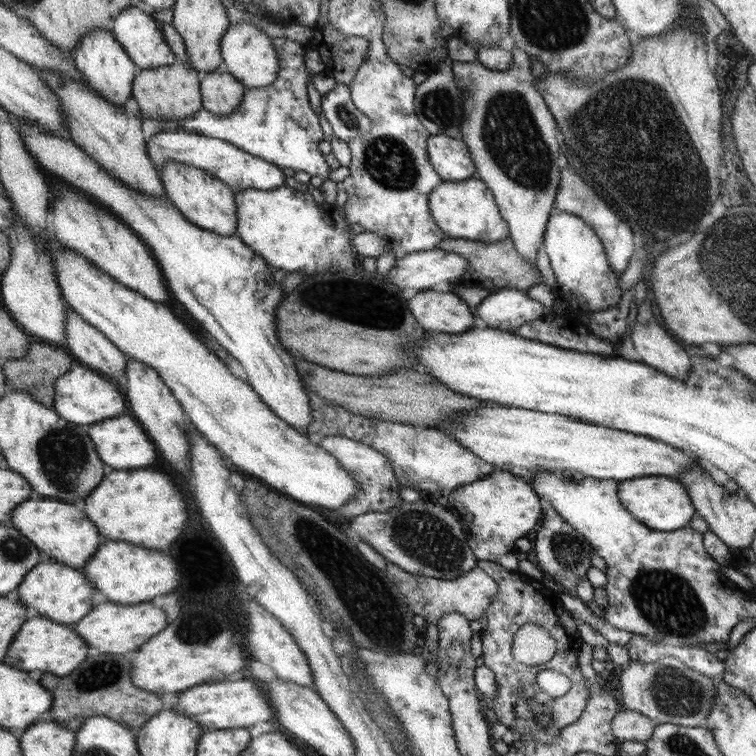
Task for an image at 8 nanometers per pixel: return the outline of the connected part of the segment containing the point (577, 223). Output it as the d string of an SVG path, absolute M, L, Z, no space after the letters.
M565 211L550 217L543 249L553 268L558 293L575 311L592 313L616 308L624 292L621 275L612 269L601 237L583 218Z

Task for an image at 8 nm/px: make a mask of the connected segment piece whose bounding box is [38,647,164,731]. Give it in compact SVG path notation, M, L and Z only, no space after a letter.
M91 647L89 652L90 658L86 658L85 662L78 665L72 673L64 677L43 674L38 680L38 683L43 684L46 691L52 692L54 696L53 706L45 718L77 731L90 717L106 715L128 727L139 729L162 711L164 703L156 693L142 690L137 684L128 680L128 674L132 670L132 667L128 668L128 662L134 656L102 654Z

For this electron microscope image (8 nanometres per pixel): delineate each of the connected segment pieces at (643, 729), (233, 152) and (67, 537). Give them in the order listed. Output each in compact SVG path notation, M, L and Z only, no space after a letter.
M618 711L613 733L619 741L646 742L653 736L654 720L636 711Z
M160 131L150 138L148 144L150 159L158 170L168 161L184 162L229 184L236 192L246 189L274 190L285 184L286 177L277 164L257 158L256 155L249 154L248 151L241 150L240 147L233 146L233 143L222 141L220 138L210 138L190 131Z
M40 497L37 500L29 499L22 502L12 514L12 526L16 527L26 538L33 542L45 559L52 558L56 562L61 562L66 566L82 569L89 558L97 552L100 544L104 541L97 526L94 526L92 519L85 513L79 504L62 502L55 497Z

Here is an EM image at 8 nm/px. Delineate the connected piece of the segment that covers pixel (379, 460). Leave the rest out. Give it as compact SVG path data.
M334 435L321 437L319 440L319 445L325 447L331 455L334 455L334 458L337 458L338 462L341 462L341 465L347 471L350 471L350 474L353 474L353 477L357 479L361 487L357 492L357 496L351 498L342 508L338 508L336 512L340 510L340 514L344 518L351 519L369 512L385 513L388 509L401 504L403 500L398 495L399 490L402 488L401 483L397 478L397 473L393 470L393 465L381 451L374 450L367 443Z

